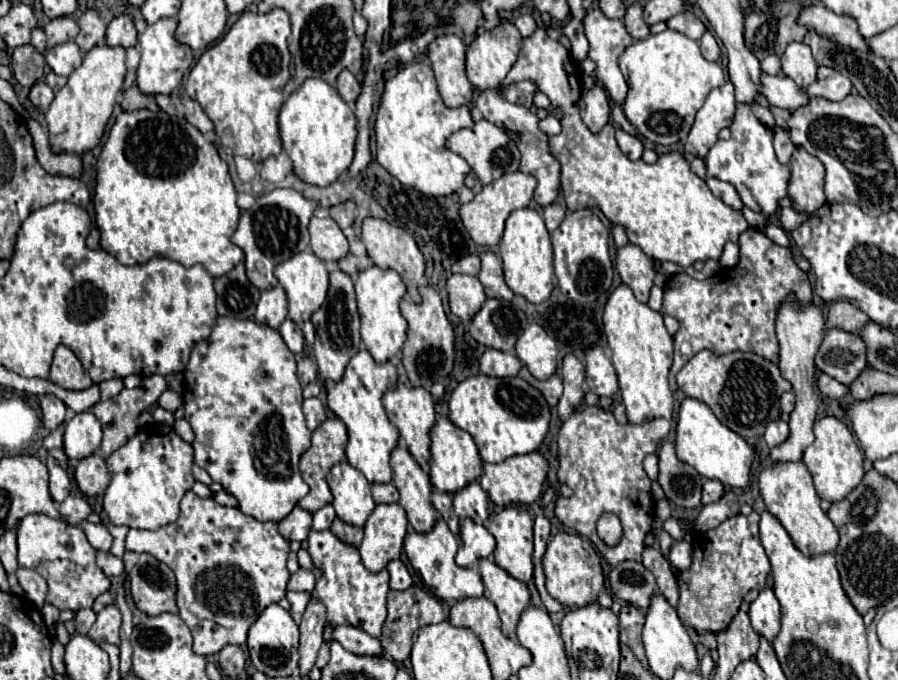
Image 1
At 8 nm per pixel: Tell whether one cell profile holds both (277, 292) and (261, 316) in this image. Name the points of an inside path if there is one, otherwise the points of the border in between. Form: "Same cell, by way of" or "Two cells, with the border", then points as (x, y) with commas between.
Same cell, by way of (271, 304)

